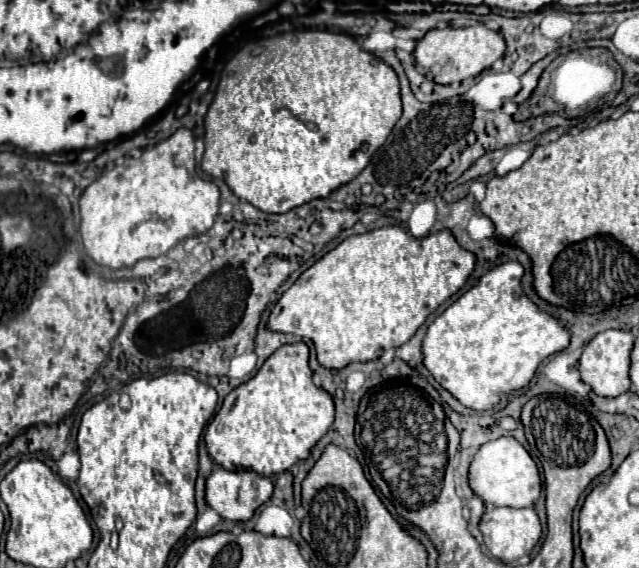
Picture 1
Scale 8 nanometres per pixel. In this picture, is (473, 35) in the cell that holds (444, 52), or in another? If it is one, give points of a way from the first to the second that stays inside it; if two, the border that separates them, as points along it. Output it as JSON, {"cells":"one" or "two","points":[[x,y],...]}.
{"cells":"one","points":[[460,46]]}

